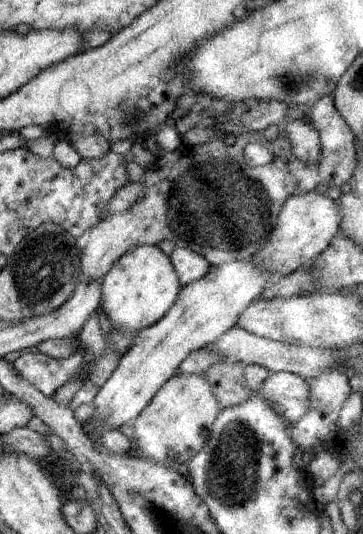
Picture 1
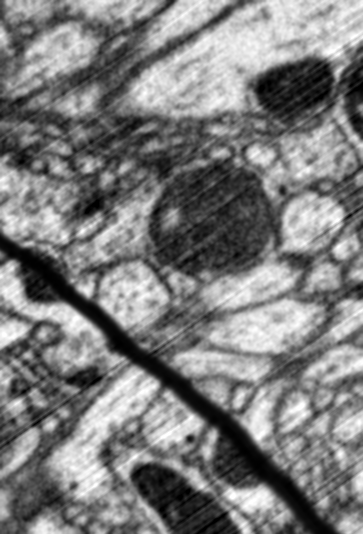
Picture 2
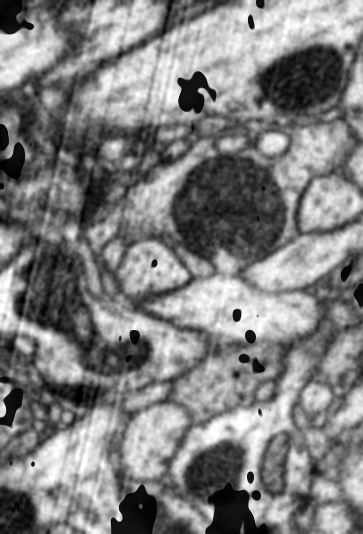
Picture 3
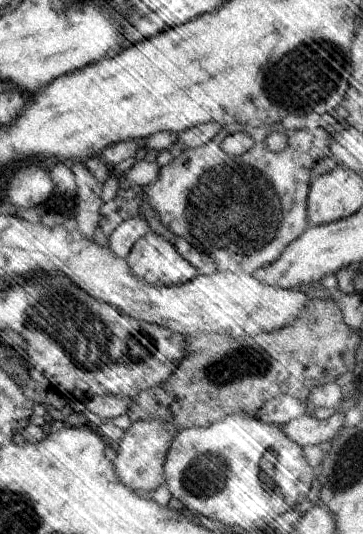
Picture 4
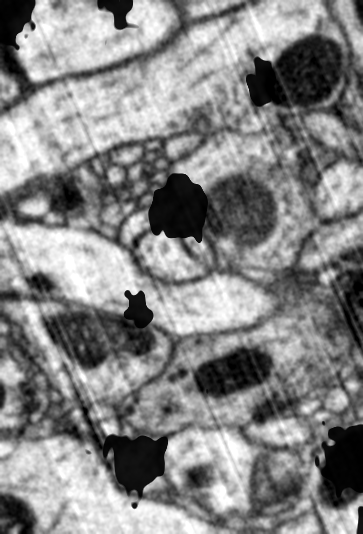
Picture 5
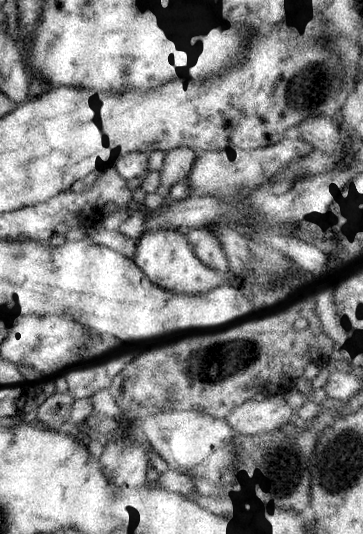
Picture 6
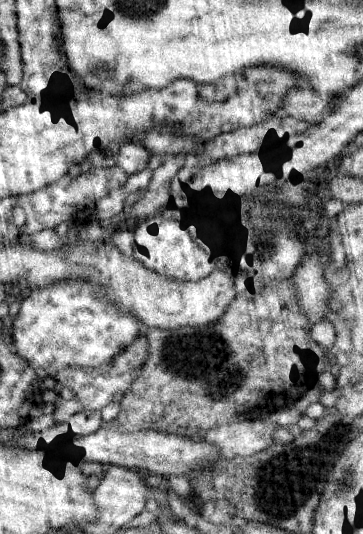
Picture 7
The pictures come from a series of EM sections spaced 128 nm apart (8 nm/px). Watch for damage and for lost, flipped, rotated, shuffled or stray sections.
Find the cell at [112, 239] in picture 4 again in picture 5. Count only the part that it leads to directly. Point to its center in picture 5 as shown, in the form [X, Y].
[141, 221]

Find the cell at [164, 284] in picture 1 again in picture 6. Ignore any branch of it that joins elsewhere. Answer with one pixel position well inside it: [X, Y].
[166, 258]

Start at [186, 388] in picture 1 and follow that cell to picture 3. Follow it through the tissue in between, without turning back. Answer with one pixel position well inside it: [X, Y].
[153, 436]

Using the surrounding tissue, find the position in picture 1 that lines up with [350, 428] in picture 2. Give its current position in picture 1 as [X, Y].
[362, 415]

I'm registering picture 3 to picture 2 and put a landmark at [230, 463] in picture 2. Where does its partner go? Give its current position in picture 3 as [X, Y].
[211, 483]

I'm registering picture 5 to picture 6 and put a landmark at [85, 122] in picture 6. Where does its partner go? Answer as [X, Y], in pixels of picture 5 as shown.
[82, 113]

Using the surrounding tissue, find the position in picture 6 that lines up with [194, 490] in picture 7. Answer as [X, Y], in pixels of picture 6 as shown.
[189, 473]

